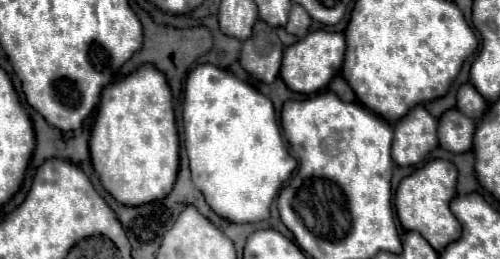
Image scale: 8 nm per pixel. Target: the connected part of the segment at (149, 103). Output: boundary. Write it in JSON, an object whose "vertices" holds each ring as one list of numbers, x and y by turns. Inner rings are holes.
{"vertices":[[145,63,123,81,111,83,103,89,97,119,91,131,91,161,101,185,123,205,143,205,169,195,179,169,179,135,175,127,171,89,165,75,153,65]]}

